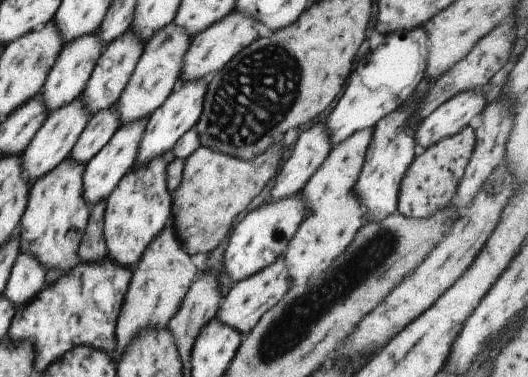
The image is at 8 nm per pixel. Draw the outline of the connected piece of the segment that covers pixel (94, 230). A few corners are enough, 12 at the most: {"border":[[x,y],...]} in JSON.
{"border":[[105,200],[89,209],[77,246],[77,262],[107,256],[103,237]]}

